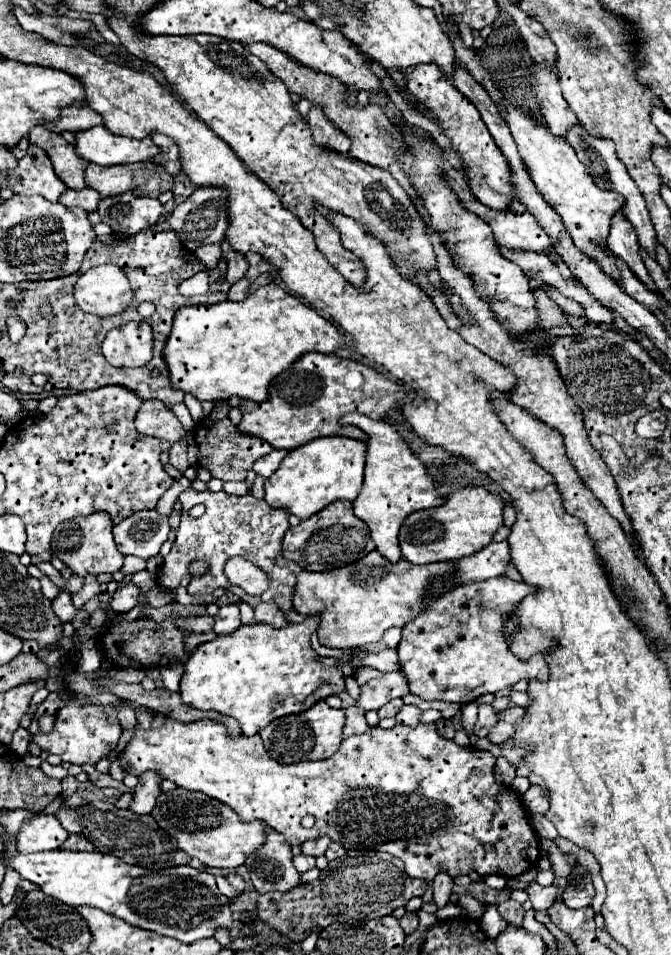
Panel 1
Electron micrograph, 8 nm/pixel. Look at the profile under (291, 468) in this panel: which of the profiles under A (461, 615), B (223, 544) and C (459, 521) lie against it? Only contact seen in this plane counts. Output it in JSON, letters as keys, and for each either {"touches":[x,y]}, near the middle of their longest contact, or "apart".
{"A":"apart","B":{"touches":[276,507]},"C":"apart"}

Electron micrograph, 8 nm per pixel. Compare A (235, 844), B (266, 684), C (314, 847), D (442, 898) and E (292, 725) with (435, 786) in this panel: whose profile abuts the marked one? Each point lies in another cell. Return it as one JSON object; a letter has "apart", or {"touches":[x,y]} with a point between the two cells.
{"A":{"touches":[224,804]},"B":{"touches":[248,735]},"C":{"touches":[318,837]},"D":{"touches":[445,871]},"E":{"touches":[295,762]}}

